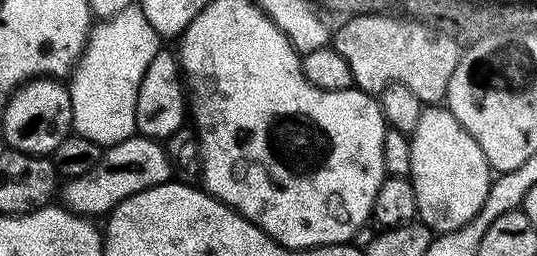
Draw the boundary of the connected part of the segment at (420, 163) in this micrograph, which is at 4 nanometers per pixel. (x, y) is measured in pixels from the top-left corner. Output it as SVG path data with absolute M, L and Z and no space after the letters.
M428 106L418 118L418 126L410 134L412 141L412 170L410 179L416 195L419 219L433 233L458 230L486 202L488 185L494 176L486 158L470 138L470 134L444 106Z

